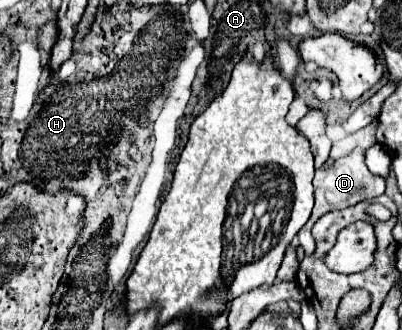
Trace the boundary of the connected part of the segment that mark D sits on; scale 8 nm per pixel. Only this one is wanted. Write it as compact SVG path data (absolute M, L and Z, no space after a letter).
M353 149L349 155L333 161L329 167L317 169L315 171L315 179L313 179L313 187L315 187L315 207L313 207L313 213L311 213L309 221L305 223L305 227L297 233L305 255L311 255L315 251L315 241L313 241L313 235L311 235L311 227L315 225L315 221L319 217L323 217L329 211L347 209L347 207L363 201L363 199L375 199L375 197L383 195L385 193L385 177L373 175L367 169L367 165L365 165L365 151Z

